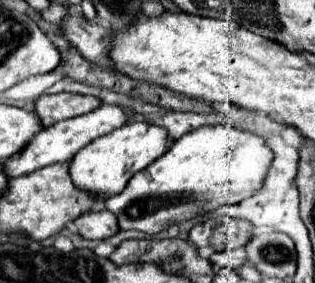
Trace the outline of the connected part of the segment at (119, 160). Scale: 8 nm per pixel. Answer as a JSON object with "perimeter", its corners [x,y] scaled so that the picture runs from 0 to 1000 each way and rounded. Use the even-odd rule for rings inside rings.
{"perimeter":[[[422,428],[251,527],[219,576],[219,611],[244,668],[295,689],[308,710],[333,710],[384,682],[435,604],[460,597],[473,576],[486,576],[492,555],[511,555],[524,534],[530,534],[524,456],[505,456],[454,428]]]}

